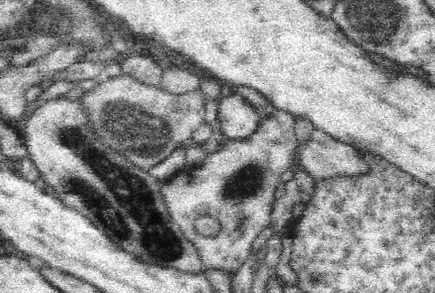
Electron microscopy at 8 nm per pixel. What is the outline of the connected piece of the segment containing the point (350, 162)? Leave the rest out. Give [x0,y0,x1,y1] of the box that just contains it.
[296,130,368,178]

